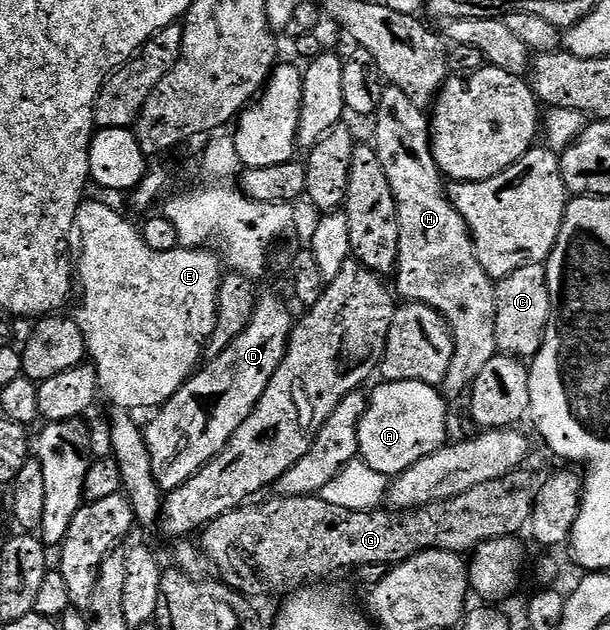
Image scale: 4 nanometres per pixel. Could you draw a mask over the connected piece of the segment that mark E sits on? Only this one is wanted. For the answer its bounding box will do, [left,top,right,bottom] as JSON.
[75,201,223,412]

